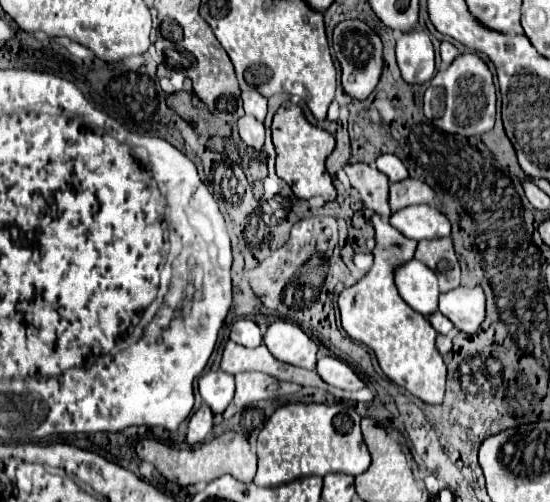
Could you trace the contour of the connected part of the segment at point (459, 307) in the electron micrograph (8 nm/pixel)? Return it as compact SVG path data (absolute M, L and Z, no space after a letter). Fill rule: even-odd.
M455 288L439 296L439 312L465 334L473 334L485 320L485 292L483 288Z

